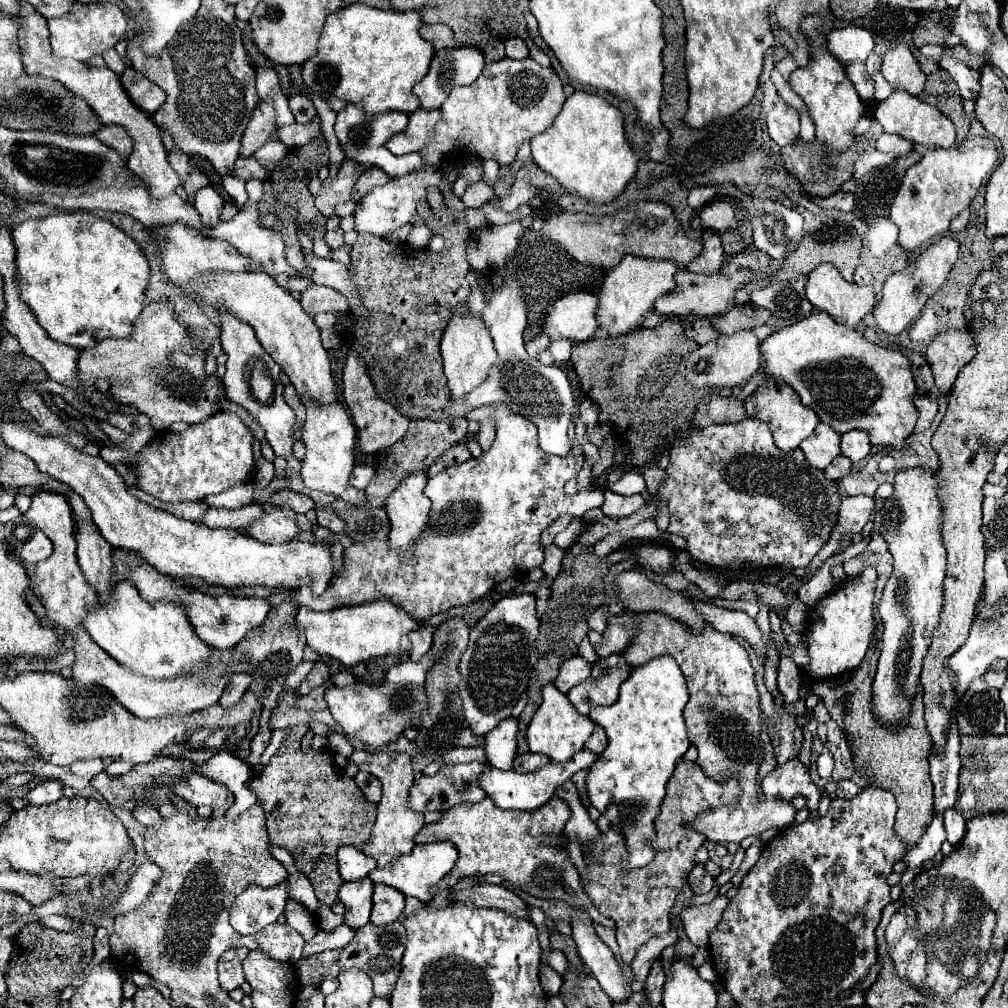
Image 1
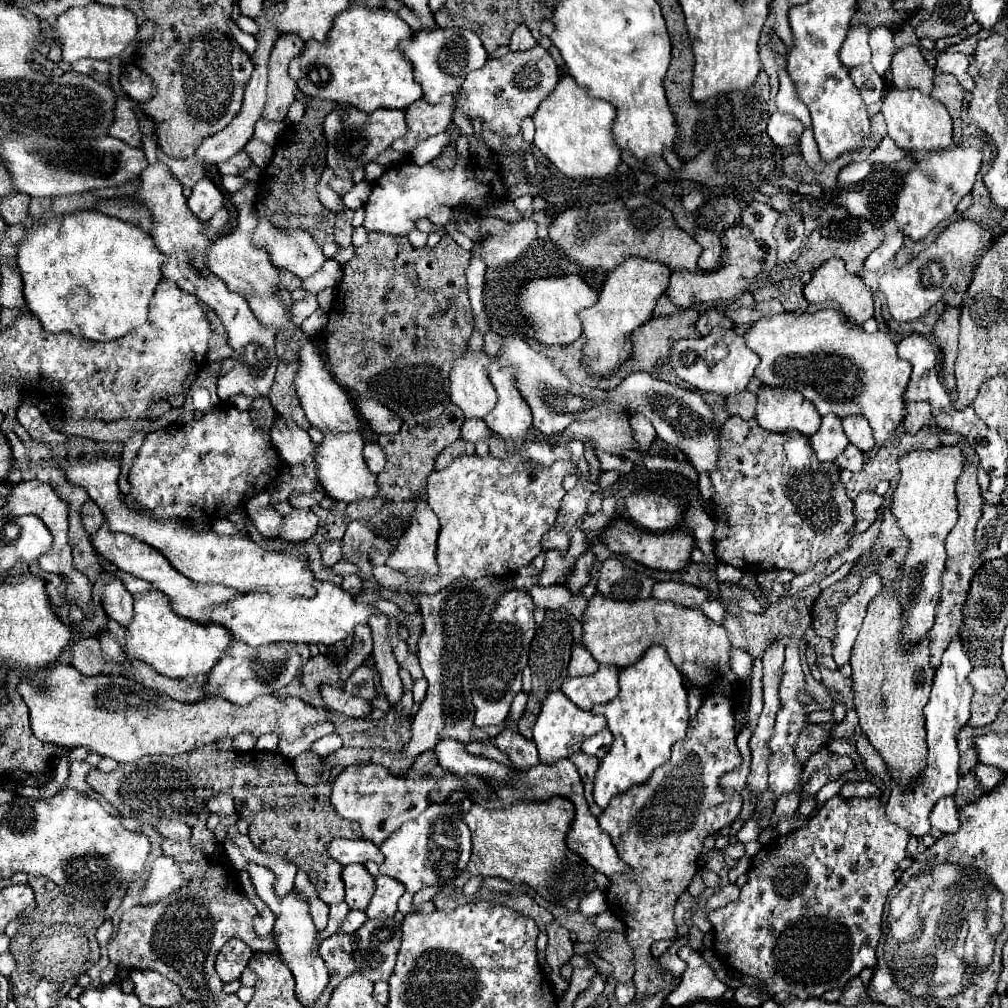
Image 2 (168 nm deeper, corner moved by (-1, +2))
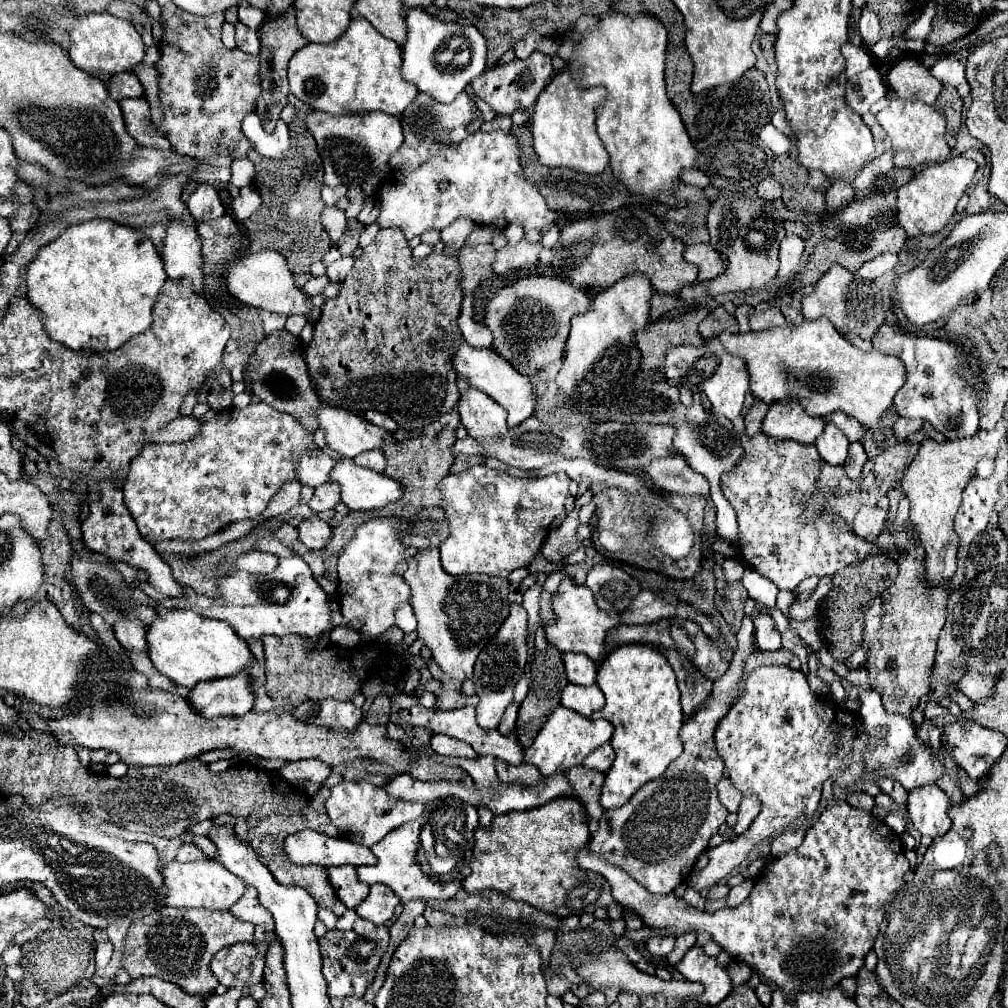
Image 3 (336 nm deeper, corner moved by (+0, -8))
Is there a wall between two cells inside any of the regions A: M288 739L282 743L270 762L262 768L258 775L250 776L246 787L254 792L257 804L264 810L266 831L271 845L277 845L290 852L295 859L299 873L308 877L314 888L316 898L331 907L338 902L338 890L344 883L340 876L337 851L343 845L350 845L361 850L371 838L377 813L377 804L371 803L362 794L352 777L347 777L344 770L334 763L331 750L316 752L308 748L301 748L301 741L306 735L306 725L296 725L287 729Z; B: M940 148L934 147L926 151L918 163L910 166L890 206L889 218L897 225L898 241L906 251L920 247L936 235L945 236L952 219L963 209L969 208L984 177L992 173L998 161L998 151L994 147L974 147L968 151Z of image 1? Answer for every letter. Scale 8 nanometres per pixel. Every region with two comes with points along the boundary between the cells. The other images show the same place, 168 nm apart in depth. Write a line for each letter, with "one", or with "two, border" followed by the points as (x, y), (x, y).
A: one
B: one

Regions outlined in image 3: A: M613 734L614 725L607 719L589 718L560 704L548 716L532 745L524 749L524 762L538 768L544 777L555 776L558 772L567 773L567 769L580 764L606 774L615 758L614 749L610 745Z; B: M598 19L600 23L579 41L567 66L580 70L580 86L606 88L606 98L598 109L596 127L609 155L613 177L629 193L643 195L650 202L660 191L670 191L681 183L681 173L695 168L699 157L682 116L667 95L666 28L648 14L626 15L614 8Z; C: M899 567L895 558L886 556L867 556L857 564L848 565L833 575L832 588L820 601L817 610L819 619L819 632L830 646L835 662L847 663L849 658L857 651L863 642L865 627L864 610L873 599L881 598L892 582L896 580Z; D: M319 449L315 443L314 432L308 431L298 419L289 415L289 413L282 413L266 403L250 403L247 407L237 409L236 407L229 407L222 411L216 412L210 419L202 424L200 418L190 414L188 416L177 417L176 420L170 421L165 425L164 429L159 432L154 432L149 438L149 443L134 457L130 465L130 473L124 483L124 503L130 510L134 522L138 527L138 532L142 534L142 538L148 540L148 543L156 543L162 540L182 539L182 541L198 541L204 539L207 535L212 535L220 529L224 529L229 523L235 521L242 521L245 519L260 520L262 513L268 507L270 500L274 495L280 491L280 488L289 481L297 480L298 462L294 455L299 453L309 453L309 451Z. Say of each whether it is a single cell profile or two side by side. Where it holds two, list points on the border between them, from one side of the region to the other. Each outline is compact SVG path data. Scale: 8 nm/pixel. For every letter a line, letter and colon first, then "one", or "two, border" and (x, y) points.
A: two, border (609, 742), (601, 744), (581, 763)
B: one
C: one
D: two, border (203, 424), (196, 434), (184, 442), (149, 442)

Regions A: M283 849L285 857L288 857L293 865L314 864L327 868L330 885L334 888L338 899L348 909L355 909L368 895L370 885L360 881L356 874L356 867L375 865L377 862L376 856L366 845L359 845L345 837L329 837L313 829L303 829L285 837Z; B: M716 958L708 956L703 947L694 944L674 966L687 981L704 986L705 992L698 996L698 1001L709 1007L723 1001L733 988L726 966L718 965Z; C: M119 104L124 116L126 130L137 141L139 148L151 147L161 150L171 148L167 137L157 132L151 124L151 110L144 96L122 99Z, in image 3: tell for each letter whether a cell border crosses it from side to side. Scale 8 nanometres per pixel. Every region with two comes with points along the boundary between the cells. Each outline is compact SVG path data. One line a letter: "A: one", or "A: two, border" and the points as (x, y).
A: two, border (355, 867), (351, 864), (340, 864), (327, 868)
B: one
C: one

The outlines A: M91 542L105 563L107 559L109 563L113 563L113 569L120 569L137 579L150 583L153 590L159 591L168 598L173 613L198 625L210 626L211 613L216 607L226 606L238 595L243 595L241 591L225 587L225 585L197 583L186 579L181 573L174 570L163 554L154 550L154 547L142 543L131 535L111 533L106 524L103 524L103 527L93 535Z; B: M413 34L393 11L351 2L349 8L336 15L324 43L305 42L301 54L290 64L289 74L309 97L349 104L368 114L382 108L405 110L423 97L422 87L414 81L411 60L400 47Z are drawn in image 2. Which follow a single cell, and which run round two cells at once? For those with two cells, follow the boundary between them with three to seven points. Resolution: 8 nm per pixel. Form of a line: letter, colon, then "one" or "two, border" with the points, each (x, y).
A: one
B: one

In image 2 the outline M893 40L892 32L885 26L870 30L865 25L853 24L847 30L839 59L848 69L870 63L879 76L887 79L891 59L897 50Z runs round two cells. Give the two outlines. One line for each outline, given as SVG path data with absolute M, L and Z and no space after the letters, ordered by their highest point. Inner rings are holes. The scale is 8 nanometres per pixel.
M853 24L847 30L846 39L839 50L839 59L848 69L870 63L872 54L868 45L869 33L870 29L861 24Z
M885 26L871 29L868 37L868 45L872 54L870 65L879 76L886 79L890 72L891 59L897 50L893 40L892 32Z

